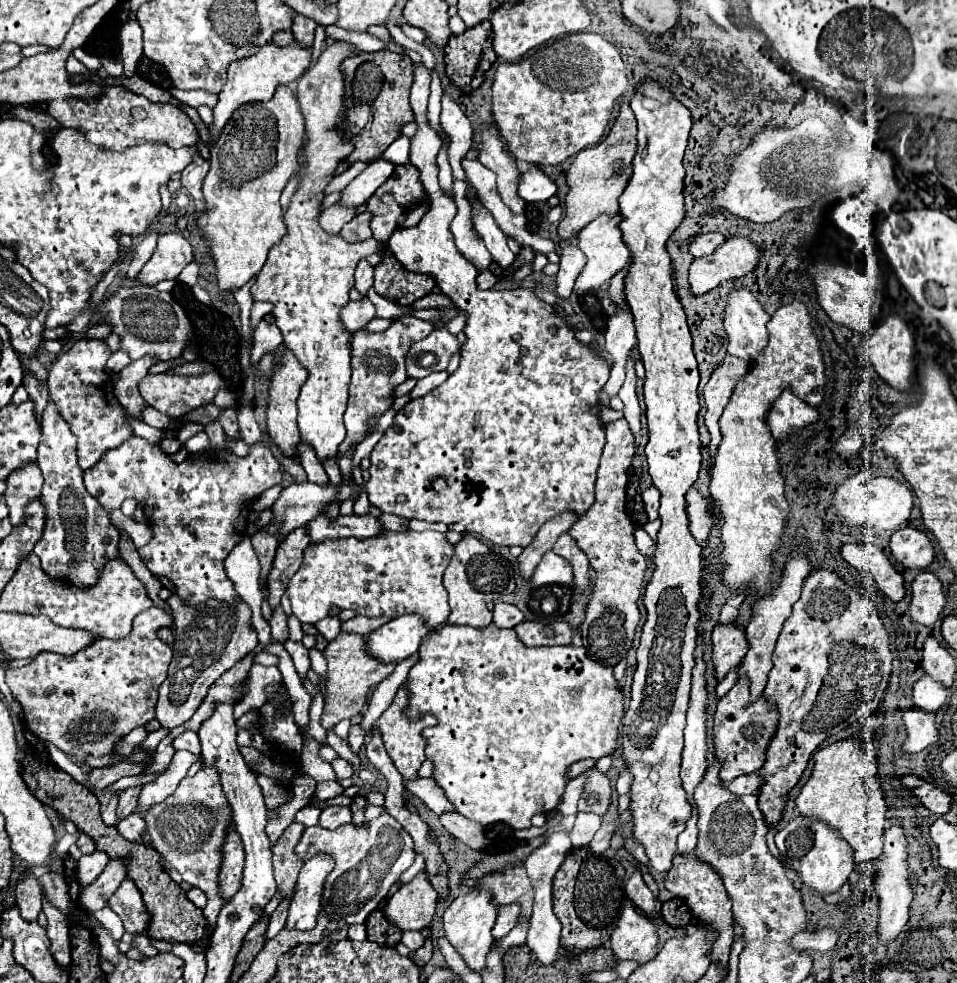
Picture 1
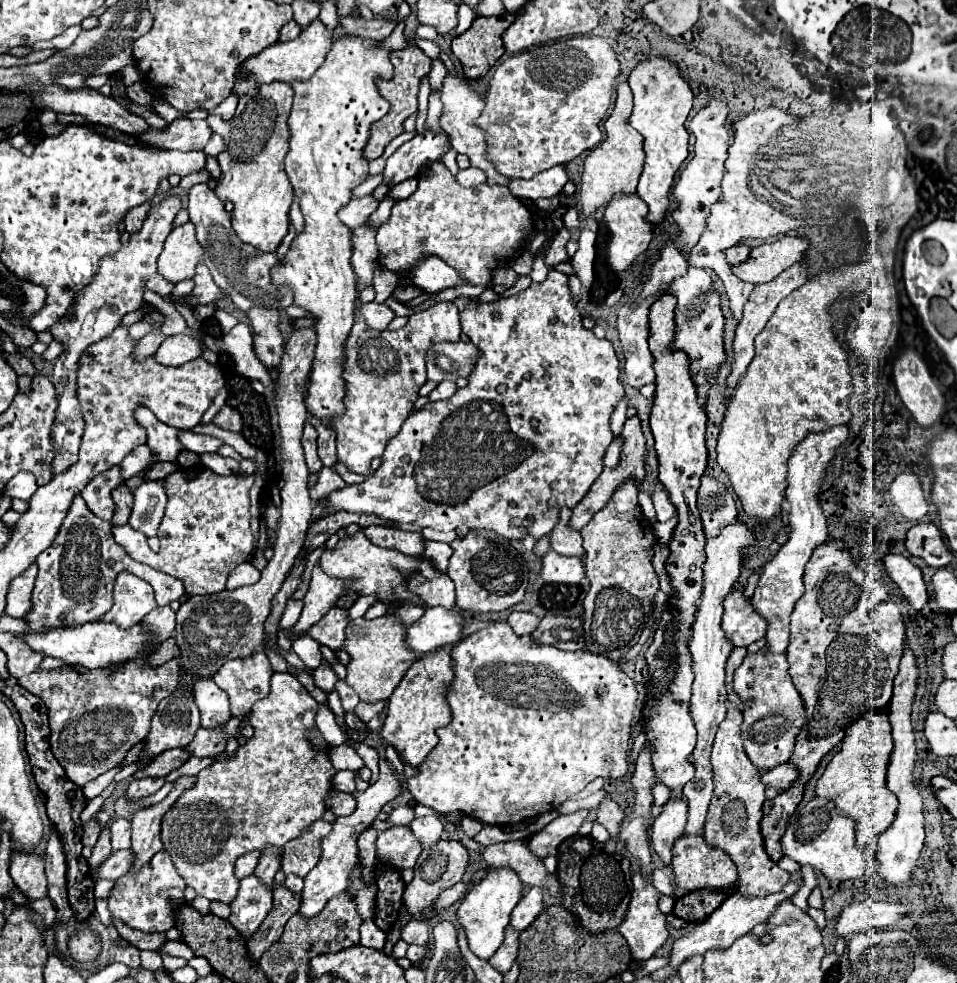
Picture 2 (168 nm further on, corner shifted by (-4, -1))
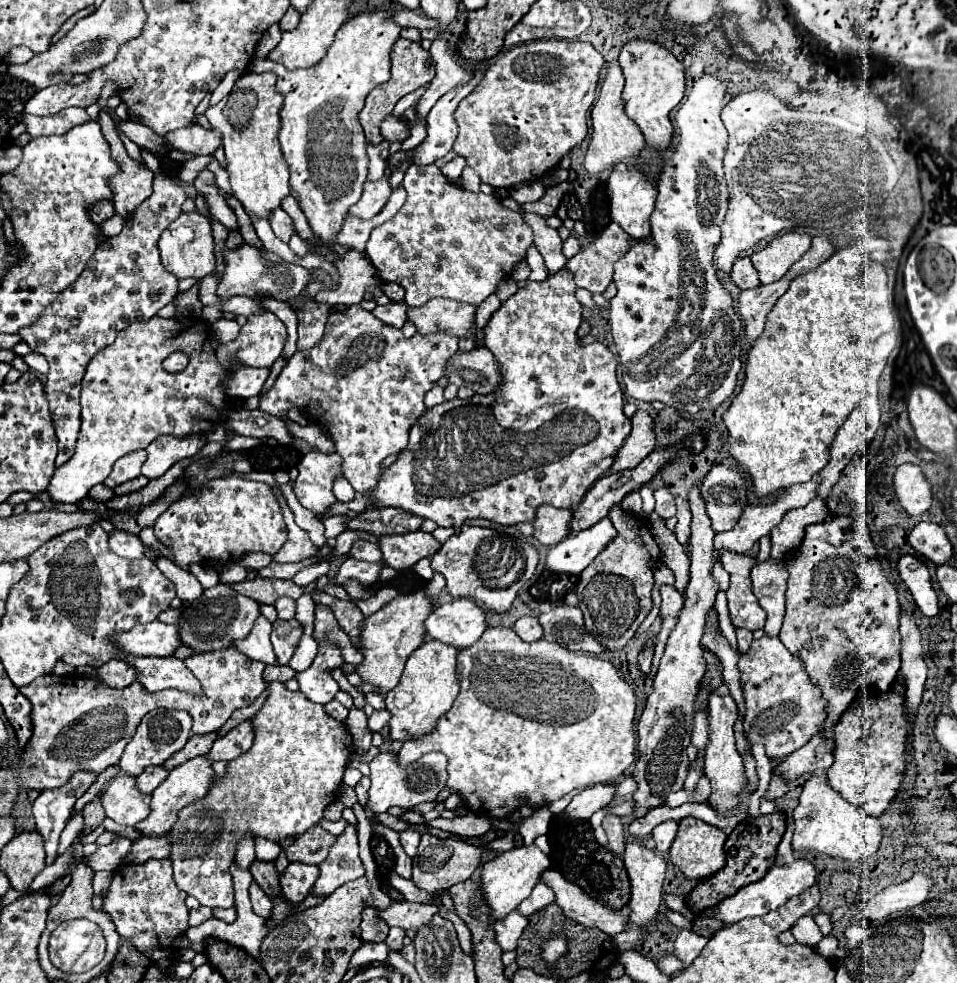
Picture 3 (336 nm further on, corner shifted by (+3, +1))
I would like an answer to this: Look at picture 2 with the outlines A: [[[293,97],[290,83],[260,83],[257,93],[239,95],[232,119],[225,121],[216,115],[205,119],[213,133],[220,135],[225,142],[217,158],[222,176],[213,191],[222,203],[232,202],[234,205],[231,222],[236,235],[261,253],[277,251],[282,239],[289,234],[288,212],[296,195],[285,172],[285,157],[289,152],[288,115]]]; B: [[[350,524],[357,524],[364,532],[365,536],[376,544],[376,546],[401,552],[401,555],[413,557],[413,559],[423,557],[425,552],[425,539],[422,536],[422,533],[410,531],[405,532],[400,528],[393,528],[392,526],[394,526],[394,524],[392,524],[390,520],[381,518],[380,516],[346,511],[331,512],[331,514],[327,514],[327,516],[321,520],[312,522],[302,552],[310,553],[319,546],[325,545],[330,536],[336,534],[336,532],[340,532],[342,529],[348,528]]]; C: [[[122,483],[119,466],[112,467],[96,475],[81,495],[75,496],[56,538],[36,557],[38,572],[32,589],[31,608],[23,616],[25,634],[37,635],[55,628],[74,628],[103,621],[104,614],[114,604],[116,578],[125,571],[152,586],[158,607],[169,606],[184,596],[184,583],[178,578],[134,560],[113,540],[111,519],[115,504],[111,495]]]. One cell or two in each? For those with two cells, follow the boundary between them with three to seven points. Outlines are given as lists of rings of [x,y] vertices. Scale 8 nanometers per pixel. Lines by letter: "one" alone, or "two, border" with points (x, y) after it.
A: one
B: two, border (391, 527), (372, 524), (362, 530)
C: two, border (81, 494), (85, 505), (94, 515), (110, 521)

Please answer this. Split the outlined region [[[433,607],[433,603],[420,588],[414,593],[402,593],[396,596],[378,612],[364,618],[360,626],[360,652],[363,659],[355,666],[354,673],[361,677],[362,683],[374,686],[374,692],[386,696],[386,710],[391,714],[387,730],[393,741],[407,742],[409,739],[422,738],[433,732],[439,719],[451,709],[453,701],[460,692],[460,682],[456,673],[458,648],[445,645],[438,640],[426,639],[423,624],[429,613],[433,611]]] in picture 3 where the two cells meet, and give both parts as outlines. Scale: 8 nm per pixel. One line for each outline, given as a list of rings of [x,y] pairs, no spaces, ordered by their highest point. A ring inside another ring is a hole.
[[[420,588],[414,593],[402,593],[396,596],[378,612],[364,618],[359,634],[363,659],[359,665],[355,666],[354,671],[361,677],[362,683],[371,684],[375,687],[374,692],[383,696],[397,686],[407,658],[426,639],[423,624],[429,613],[433,611],[433,607],[433,603]]]
[[[425,639],[423,644],[409,655],[399,683],[386,694],[385,698],[386,710],[391,714],[387,727],[391,740],[407,742],[409,739],[422,738],[430,734],[435,730],[439,719],[451,709],[453,701],[457,699],[460,692],[460,682],[456,673],[457,653],[458,648],[454,648],[454,646],[445,645],[438,640]]]

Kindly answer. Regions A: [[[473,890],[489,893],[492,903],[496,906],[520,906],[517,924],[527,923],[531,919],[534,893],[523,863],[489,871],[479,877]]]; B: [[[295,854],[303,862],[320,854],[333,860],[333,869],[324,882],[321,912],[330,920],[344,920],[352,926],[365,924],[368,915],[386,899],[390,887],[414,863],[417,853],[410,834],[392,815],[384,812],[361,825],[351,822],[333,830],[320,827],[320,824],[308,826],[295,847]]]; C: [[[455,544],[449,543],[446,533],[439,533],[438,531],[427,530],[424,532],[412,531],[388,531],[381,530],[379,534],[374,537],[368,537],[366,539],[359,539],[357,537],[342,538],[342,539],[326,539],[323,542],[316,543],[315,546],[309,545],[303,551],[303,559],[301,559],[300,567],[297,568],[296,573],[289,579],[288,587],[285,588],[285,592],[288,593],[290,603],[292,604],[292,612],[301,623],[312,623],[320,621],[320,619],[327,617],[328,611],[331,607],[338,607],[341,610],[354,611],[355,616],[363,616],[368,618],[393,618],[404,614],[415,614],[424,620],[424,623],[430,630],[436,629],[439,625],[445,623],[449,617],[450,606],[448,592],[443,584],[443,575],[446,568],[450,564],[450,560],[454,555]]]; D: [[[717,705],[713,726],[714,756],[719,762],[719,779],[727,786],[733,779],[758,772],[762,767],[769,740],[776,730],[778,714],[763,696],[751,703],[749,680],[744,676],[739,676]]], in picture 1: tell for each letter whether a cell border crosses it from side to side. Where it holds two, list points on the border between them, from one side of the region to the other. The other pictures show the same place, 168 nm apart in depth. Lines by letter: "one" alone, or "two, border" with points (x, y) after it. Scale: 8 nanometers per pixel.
A: one
B: one
C: one
D: one

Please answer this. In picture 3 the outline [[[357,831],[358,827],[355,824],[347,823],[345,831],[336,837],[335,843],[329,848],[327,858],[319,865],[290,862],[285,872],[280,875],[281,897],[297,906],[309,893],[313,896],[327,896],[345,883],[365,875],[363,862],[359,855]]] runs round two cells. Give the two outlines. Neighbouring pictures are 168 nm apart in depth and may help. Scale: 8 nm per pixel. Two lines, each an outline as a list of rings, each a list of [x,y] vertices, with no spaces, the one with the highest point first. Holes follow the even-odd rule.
[[[347,823],[345,831],[336,837],[324,862],[319,863],[319,877],[310,894],[327,896],[345,883],[365,875],[359,855],[358,827]]]
[[[290,862],[286,868],[280,875],[281,897],[297,906],[311,892],[313,883],[319,877],[319,867]]]

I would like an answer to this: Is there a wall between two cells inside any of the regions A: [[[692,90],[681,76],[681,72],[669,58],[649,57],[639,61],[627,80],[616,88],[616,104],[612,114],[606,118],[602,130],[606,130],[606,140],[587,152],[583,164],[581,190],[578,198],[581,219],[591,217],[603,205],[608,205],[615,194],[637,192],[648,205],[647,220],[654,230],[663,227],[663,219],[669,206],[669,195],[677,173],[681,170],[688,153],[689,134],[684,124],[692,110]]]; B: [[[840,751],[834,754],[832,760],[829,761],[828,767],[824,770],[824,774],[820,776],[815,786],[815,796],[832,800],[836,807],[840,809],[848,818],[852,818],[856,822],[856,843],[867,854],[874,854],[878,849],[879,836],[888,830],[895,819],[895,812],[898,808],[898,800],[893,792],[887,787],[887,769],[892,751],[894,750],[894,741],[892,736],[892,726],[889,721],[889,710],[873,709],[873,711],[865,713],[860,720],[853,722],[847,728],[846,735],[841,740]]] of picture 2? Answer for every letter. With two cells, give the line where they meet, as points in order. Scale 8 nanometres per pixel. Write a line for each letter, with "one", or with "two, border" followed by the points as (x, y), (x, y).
A: two, border (627, 80), (632, 95), (628, 122), (642, 136), (645, 153), (637, 191)
B: one

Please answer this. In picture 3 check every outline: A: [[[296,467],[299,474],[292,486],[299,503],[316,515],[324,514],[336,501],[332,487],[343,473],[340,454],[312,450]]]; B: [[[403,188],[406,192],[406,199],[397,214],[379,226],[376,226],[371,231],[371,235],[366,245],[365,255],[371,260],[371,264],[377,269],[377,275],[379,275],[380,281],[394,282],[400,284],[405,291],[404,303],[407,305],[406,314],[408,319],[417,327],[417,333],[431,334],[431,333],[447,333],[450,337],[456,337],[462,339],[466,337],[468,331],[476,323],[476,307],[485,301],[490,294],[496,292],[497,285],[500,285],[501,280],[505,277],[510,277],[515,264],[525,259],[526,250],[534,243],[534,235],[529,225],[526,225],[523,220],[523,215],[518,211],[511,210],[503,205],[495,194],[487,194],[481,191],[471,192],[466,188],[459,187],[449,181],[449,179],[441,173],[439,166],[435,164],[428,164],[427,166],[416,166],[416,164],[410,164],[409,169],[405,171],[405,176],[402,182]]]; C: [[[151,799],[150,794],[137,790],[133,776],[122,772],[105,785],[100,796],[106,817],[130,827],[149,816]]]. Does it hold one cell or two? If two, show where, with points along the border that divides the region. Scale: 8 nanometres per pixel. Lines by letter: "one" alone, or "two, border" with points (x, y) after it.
A: one
B: two, border (407, 305), (423, 305), (429, 299), (439, 296), (472, 303), (476, 306)
C: one

